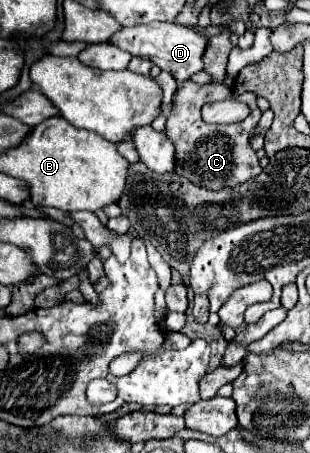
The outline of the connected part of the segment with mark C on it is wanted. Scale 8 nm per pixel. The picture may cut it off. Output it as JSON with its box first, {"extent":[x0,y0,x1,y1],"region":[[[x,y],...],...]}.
{"extent":[166,81,262,189],"region":[[[182,81],[174,93],[172,109],[166,121],[166,135],[172,139],[176,147],[176,173],[188,177],[196,185],[204,185],[208,189],[222,189],[222,187],[236,187],[252,177],[256,177],[262,167],[258,163],[256,151],[248,143],[250,131],[260,121],[262,111],[256,105],[254,93],[236,95],[238,101],[250,107],[250,115],[234,125],[208,125],[200,117],[200,109],[212,101],[230,99],[232,91],[226,85],[198,85],[194,81]]]}

